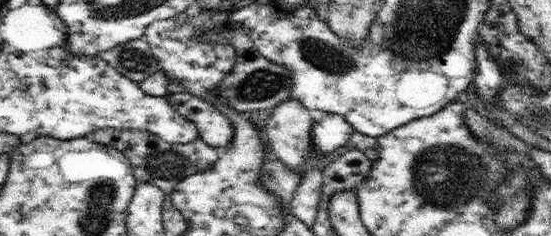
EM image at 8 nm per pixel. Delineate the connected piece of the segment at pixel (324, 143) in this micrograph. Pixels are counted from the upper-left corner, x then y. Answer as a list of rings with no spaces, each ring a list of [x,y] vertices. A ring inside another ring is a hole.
[[[327,113],[318,121],[313,121],[311,138],[317,154],[340,152],[354,131],[351,123],[339,113]]]

